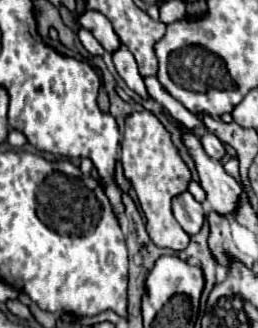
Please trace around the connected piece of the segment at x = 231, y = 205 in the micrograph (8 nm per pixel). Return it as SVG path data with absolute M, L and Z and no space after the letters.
M184 134L184 144L196 162L200 184L208 196L210 208L216 210L220 216L230 216L230 214L234 216L238 210L240 196L242 196L240 184L232 176L226 174L220 162L204 154L200 140L194 134Z

